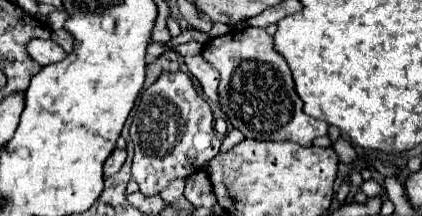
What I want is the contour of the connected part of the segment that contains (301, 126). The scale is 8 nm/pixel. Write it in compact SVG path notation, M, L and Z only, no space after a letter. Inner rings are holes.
M245 28L213 38L203 46L201 56L219 70L219 108L229 124L251 140L291 140L311 146L313 138L327 134L327 122L303 112L295 92L291 70L273 48L273 38L263 28Z

